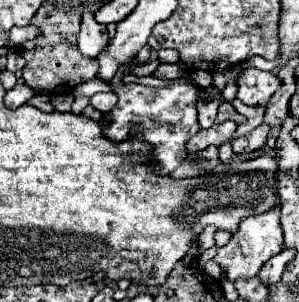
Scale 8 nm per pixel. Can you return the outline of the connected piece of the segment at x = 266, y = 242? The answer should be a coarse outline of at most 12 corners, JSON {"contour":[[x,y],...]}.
{"contour":[[279,206],[243,218],[215,262],[229,280],[257,276],[283,248]]}

